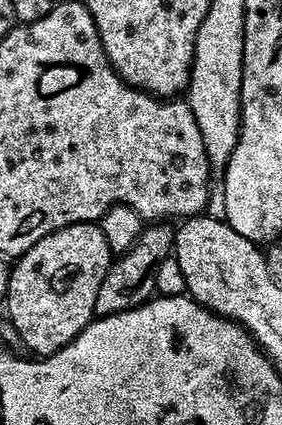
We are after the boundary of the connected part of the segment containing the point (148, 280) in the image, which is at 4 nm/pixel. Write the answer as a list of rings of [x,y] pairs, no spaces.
[[[154,221],[143,226],[137,241],[111,262],[104,281],[100,281],[100,293],[96,293],[94,306],[95,316],[124,313],[124,309],[136,309],[151,298],[156,269],[160,269],[165,259],[171,258],[174,233],[175,228],[162,221]]]

